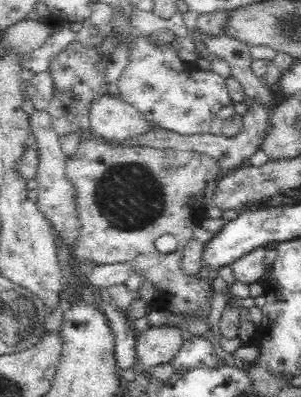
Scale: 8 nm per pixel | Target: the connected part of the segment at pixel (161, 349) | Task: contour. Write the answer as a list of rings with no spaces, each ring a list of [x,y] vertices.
[[[172,326],[152,327],[135,339],[134,370],[148,373],[152,367],[168,363],[184,343],[184,336]]]

